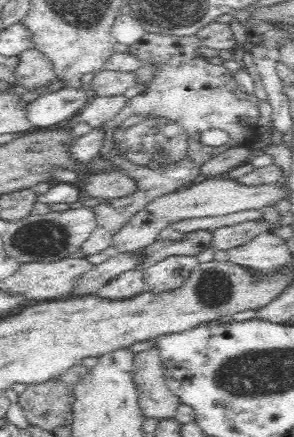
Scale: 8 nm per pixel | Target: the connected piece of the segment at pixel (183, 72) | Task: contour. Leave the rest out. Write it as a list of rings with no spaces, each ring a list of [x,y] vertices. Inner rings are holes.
[[[148,32],[129,46],[130,54],[142,65],[155,63],[157,71],[143,93],[130,98],[114,119],[101,126],[105,137],[99,153],[112,160],[118,170],[134,179],[139,187],[129,197],[107,200],[93,209],[97,227],[82,243],[80,256],[99,254],[111,247],[114,235],[150,203],[192,185],[199,176],[199,168],[209,157],[234,146],[250,144],[261,132],[258,126],[261,100],[240,90],[234,73],[222,64],[206,62],[205,57],[196,52],[198,47],[197,34],[178,37]],[[212,128],[226,131],[229,140],[216,147],[203,144],[200,135]]]

